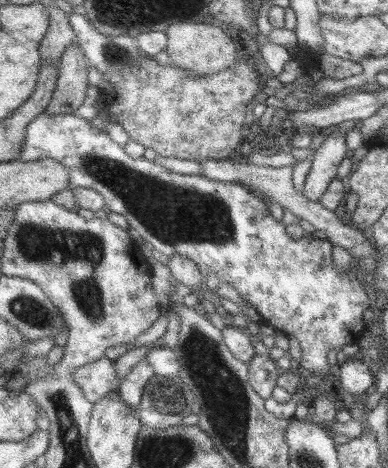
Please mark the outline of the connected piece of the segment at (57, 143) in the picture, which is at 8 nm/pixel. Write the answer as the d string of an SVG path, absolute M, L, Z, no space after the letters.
M40 113L26 126L24 137L16 159L22 162L30 162L38 161L43 158L50 158L62 164L63 167L68 169L68 189L70 189L70 191L74 192L74 189L81 188L95 190L102 197L103 204L106 204L106 208L112 212L122 214L128 223L128 227L132 228L132 230L136 230L138 236L140 236L148 246L152 246L154 250L157 250L164 256L172 257L172 255L178 253L178 255L182 255L182 257L186 257L186 259L190 259L190 261L194 262L194 265L196 265L196 268L201 275L202 286L206 291L214 292L220 283L228 283L230 287L236 290L243 302L247 302L254 310L256 310L258 316L261 318L261 323L270 326L270 328L273 328L274 330L280 330L280 332L284 332L286 335L292 334L294 340L298 342L300 349L300 361L295 366L302 366L304 370L308 370L308 372L312 372L312 374L325 375L329 372L326 354L328 354L330 350L342 348L342 346L346 346L346 344L358 343L363 330L367 328L367 325L362 323L362 312L364 312L366 308L369 308L368 304L370 304L370 301L366 292L362 289L362 283L358 280L358 273L354 266L347 274L339 274L336 267L334 267L334 263L332 263L332 246L330 241L326 239L308 239L305 238L305 236L302 236L300 239L294 240L288 237L285 226L270 215L260 196L257 194L252 195L244 185L238 183L214 182L209 178L204 178L201 174L176 174L164 169L164 167L160 166L160 163L155 162L155 160L148 161L143 157L132 158L124 153L121 146L112 142L103 130L93 128L90 122L73 115L73 113L52 115Z

